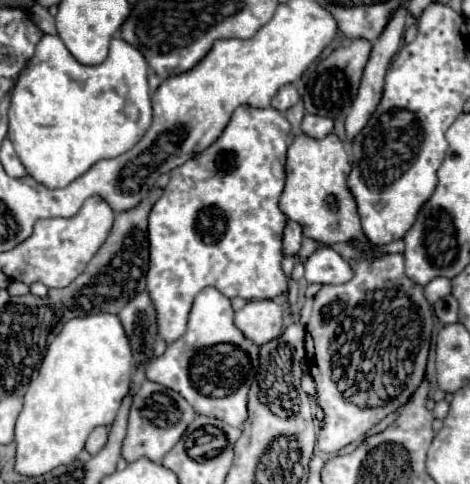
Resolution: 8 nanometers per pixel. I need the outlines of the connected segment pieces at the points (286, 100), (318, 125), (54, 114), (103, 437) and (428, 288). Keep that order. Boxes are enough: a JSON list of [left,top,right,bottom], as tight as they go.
[[271,85,299,111],[301,115,333,139],[9,35,151,189],[85,427,107,455],[425,277,451,303]]

